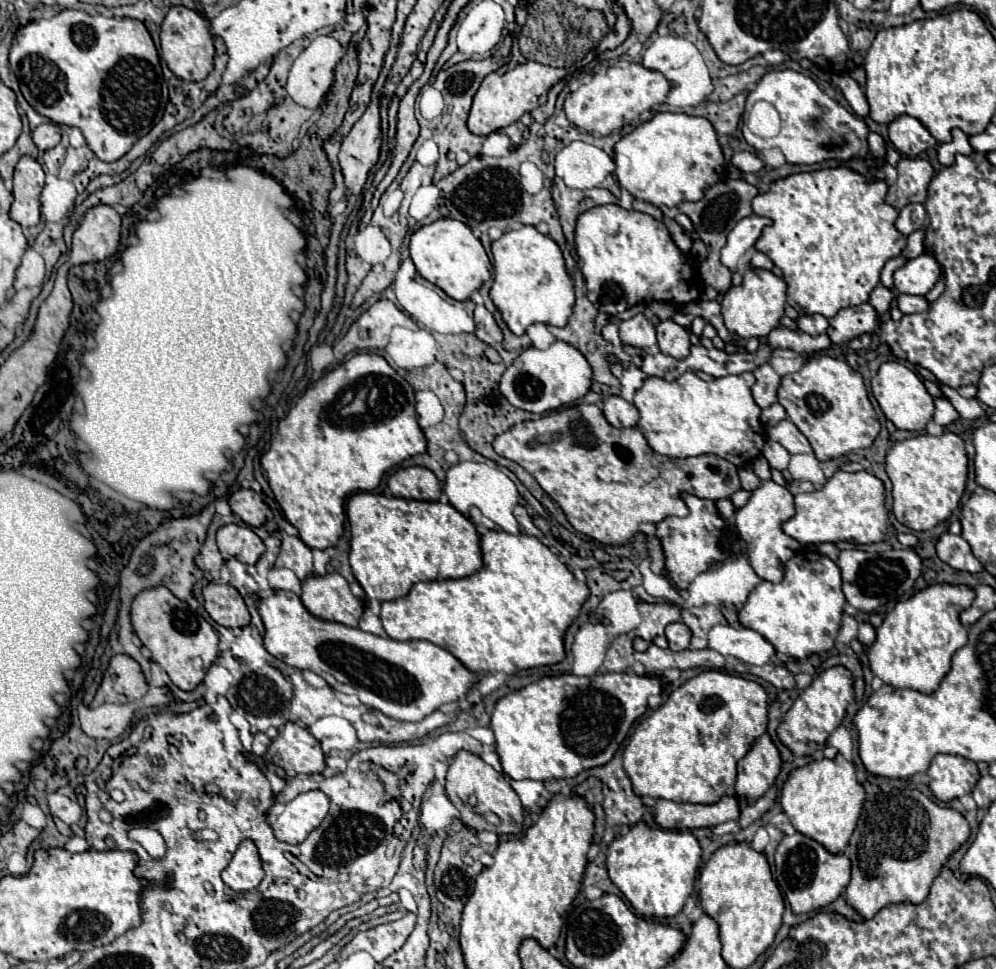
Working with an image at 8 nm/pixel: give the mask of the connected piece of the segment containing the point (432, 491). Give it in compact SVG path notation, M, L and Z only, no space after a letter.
M402 467L388 477L388 489L394 497L436 501L442 493L442 485L436 475L426 467Z

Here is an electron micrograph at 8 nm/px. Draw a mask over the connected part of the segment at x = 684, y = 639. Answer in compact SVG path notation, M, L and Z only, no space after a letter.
M676 621L676 623L670 623L666 627L666 639L670 643L670 649L672 651L682 651L690 645L690 629L682 623L682 621Z

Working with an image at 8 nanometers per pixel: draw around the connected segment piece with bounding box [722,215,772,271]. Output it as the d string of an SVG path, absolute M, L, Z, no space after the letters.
M746 217L742 219L730 233L728 233L728 243L722 249L722 263L726 267L730 267L732 271L736 271L736 265L740 261L740 257L744 253L748 253L750 247L754 247L756 239L760 237L762 229L768 227L772 221L768 221L766 217Z

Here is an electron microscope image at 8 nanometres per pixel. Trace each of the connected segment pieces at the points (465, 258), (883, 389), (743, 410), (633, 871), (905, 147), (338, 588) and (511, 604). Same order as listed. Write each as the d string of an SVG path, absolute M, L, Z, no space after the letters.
M442 217L414 231L410 239L410 257L416 265L416 271L426 281L438 285L448 297L456 301L468 299L472 291L480 289L480 285L490 279L490 259L482 243L472 235L472 231L464 223L456 219Z
M886 361L880 365L876 377L872 379L872 393L874 393L882 413L886 415L886 419L892 421L898 429L924 431L926 423L934 417L932 395L926 391L920 377L900 361Z
M690 371L672 383L660 377L646 377L634 395L634 407L640 414L638 427L648 445L660 455L694 457L714 453L736 467L752 465L762 453L766 439L760 407L754 403L750 391L754 381L756 379L750 371L714 381L702 381Z
M644 821L632 825L626 835L616 837L606 853L612 883L644 917L672 917L682 911L688 895L694 891L700 859L702 849L690 831L650 827Z
M902 115L888 125L890 141L904 157L918 157L920 153L934 147L938 141L928 133L928 129L914 117Z
M328 573L324 577L310 575L302 583L300 599L314 617L348 627L358 627L364 613L362 601L352 595L348 581L340 573Z
M488 531L482 535L480 539L483 558L486 558L486 565L476 571L470 577L462 577L462 579L438 579L438 581L426 581L426 583L416 583L410 593L406 597L394 599L394 601L384 601L382 603L382 611L380 611L380 619L382 619L382 627L388 633L388 637L396 639L396 641L408 641L408 639L426 639L446 651L450 651L456 659L460 659L470 671L474 673L496 673L496 671L504 671L508 675L512 675L518 669L528 669L528 667L540 667L540 665L552 665L564 659L564 631L566 627L578 617L582 603L586 601L586 597L590 595L588 585L578 581L568 569L566 565L546 547L542 545L536 537L520 533L520 535L510 535L504 531Z

